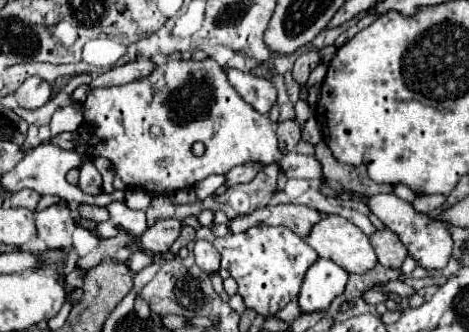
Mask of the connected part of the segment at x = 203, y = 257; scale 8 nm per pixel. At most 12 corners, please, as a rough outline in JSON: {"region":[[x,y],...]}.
{"region":[[195,241],[195,263],[205,273],[219,269],[219,253],[209,241]]}

